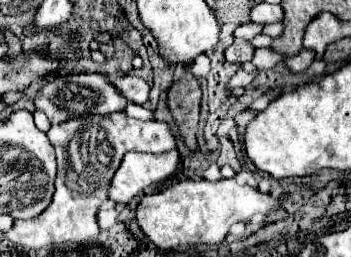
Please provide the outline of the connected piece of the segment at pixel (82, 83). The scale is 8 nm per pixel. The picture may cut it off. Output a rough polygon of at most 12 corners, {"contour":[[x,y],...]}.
{"contour":[[101,73],[49,81],[35,109],[57,125],[123,111],[127,99]]}

